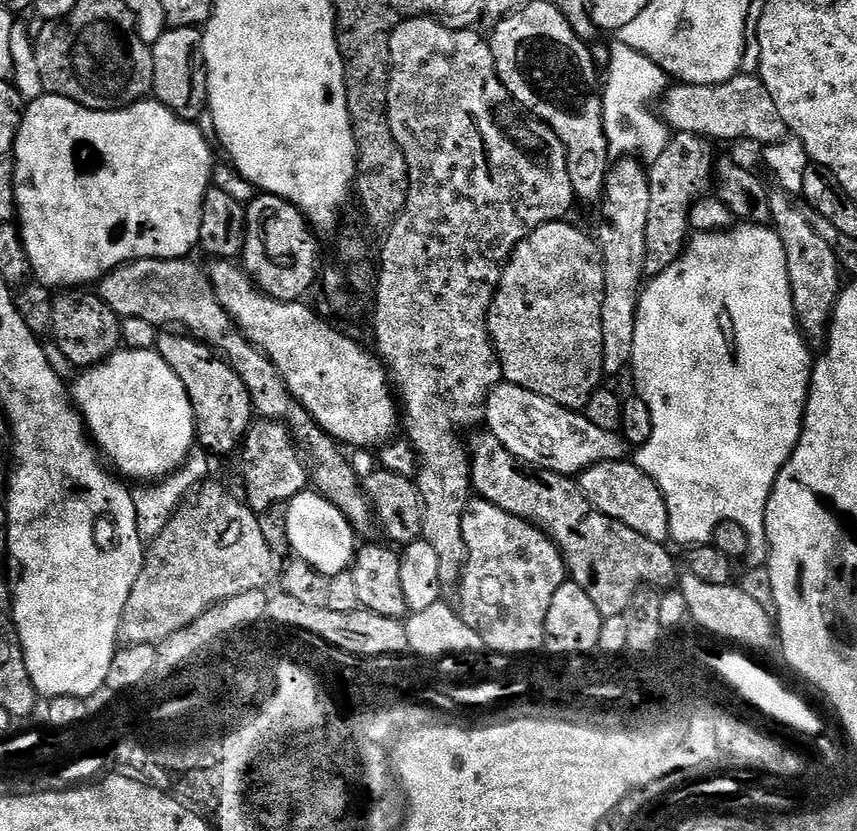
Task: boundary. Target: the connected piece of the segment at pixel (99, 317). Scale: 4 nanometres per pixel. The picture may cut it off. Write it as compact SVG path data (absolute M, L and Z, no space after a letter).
M64 290L53 299L54 318L52 319L51 339L56 339L56 348L72 364L77 364L77 369L87 370L101 364L108 357L113 356L121 347L120 322L121 317L116 315L110 306L92 290Z

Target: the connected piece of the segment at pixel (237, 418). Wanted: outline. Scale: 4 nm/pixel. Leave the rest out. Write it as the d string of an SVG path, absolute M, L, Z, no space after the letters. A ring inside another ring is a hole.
M176 330L165 332L168 332L165 336L164 333L157 335L155 351L167 362L170 370L178 374L182 386L188 392L196 419L199 447L204 447L216 456L224 456L232 451L235 453L243 445L244 438L254 423L252 399L242 378L238 378L235 370L207 344L201 344L199 340Z

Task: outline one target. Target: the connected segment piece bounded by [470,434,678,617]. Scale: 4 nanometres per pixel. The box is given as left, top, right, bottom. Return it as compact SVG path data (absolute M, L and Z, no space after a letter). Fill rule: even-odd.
M483 434L476 440L476 445L470 448L470 463L472 466L472 491L477 497L502 510L506 510L511 516L517 516L519 520L526 520L529 524L536 525L564 556L564 566L567 575L586 594L590 594L594 606L604 617L618 615L622 612L622 600L620 604L620 584L634 584L633 586L651 586L657 590L668 590L677 583L678 571L676 564L672 561L672 556L667 552L664 544L654 542L602 514L581 494L579 485L571 478L558 475L557 472L546 471L544 469L533 468L517 459L498 442L491 434Z

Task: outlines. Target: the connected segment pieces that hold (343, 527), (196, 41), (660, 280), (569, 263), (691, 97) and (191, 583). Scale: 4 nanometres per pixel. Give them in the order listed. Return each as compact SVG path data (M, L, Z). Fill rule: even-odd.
M315 490L299 492L287 505L286 532L295 559L304 560L326 577L351 569L358 547L358 536L352 530L352 523Z
M169 27L158 38L158 42L150 45L154 58L154 82L152 90L155 99L167 106L175 116L181 116L183 120L199 121L199 116L205 115L208 107L208 73L204 70L204 34L199 27L173 28Z
M740 222L726 232L702 232L693 235L674 266L651 277L643 285L634 326L634 354L630 373L632 372L632 380L636 383L635 395L640 396L646 406L650 406L650 418L654 418L654 434L650 434L650 442L635 449L634 463L655 482L658 490L662 490L670 514L668 535L673 541L676 539L683 546L702 544L711 541L714 530L722 522L738 522L738 526L746 530L748 539L747 563L760 569L767 565L766 502L782 466L786 466L794 446L798 446L808 401L808 384L812 381L814 360L811 355L808 357L808 348L800 337L800 331L802 328L796 319L790 278L786 270L786 250L782 250L782 242L771 226Z
M564 220L538 226L514 249L500 273L500 285L488 307L488 336L500 361L499 375L530 394L550 398L563 408L582 410L605 379L602 366L602 298L606 286L599 243Z
M741 74L714 86L673 83L662 97L662 120L672 127L673 133L689 132L706 136L713 142L719 140L753 140L760 146L782 143L789 135L770 90L760 81L759 75Z
M204 482L200 484L200 486L184 500L183 504L177 509L173 517L167 522L165 528L151 537L150 543L147 545L144 554L142 574L138 574L138 582L134 582L134 590L130 590L130 598L126 598L126 610L122 610L122 618L120 619L120 640L123 641L125 645L158 645L164 638L174 634L175 631L190 626L190 624L208 608L212 608L216 604L221 604L224 600L234 598L234 596L238 594L250 592L251 590L269 589L270 585L273 583L275 585L279 581L282 573L282 562L281 559L278 559L271 553L270 547L266 546L266 541L262 538L257 513L253 512L237 493L236 497L234 493L227 492L222 485L210 483L211 482Z

